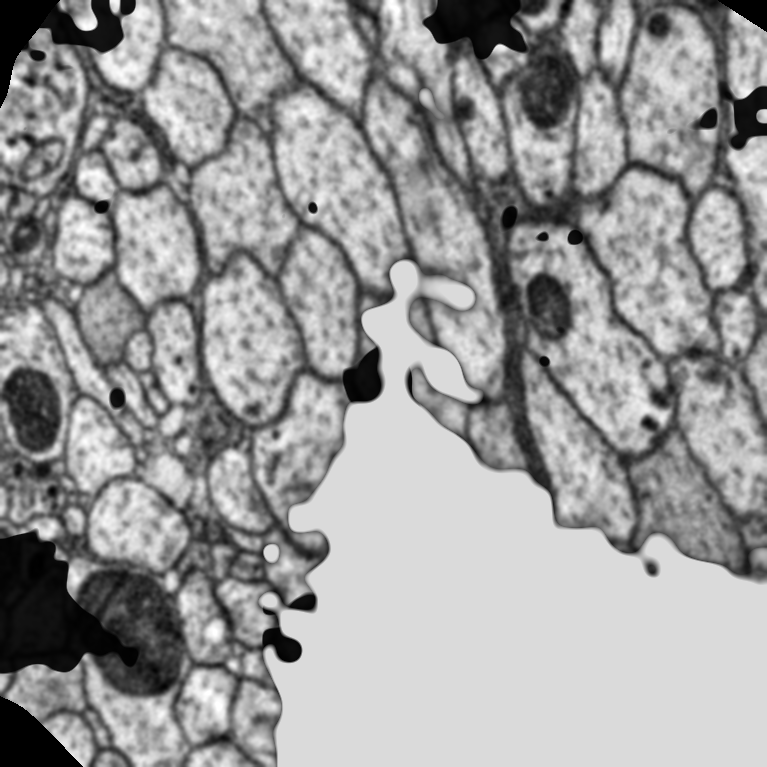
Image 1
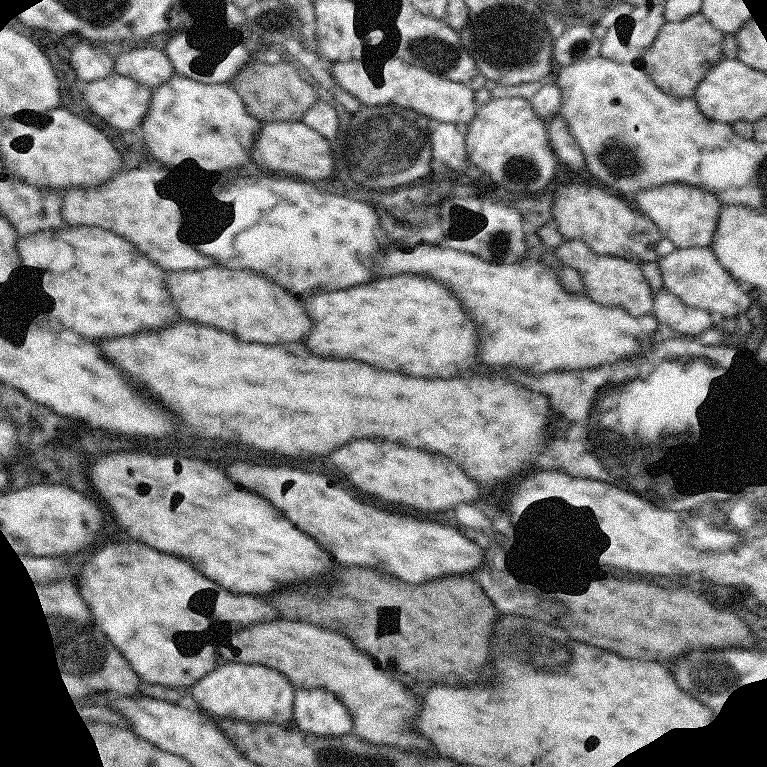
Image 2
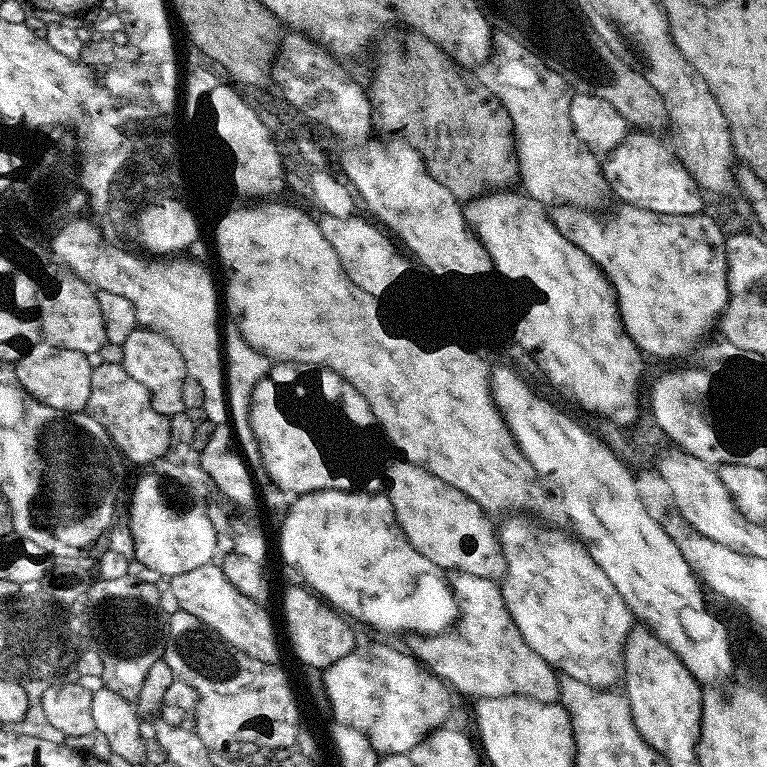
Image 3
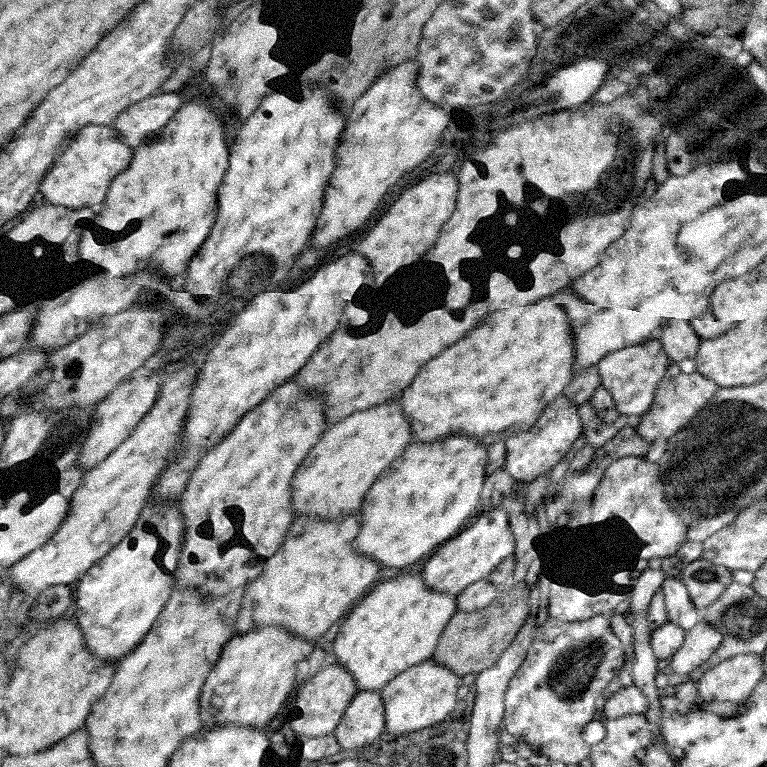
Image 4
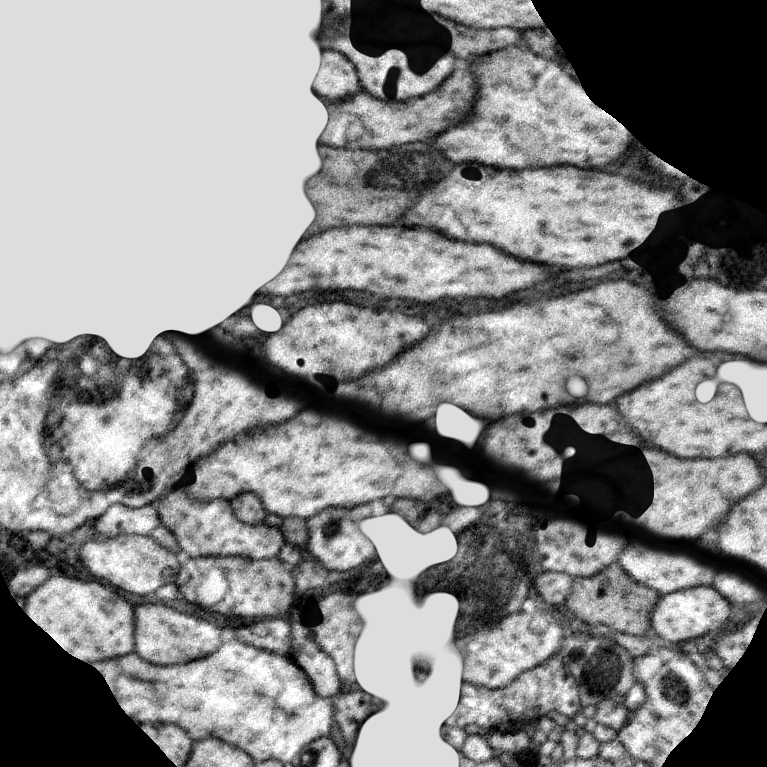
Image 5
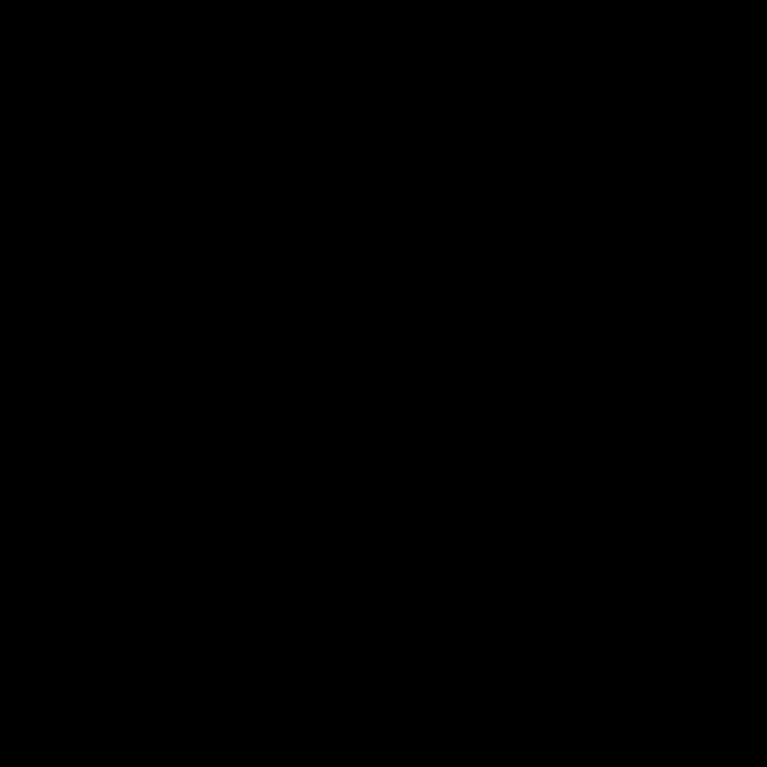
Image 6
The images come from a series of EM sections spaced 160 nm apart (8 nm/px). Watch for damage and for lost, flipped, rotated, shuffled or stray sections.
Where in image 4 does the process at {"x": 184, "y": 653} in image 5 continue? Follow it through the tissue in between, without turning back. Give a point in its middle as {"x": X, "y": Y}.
{"x": 743, "y": 354}

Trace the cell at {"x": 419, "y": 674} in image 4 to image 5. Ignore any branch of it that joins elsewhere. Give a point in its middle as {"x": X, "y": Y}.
{"x": 685, "y": 613}

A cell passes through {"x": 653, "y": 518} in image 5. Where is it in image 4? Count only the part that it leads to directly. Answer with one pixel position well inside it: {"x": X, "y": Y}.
{"x": 311, "y": 579}

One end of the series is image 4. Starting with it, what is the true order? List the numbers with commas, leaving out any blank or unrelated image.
4, 1, 3, 2, 5

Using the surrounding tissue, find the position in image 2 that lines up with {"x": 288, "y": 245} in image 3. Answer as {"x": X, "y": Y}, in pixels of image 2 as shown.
{"x": 509, "y": 465}

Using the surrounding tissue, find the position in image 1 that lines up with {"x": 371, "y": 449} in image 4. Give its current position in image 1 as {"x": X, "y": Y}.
{"x": 325, "y": 350}

